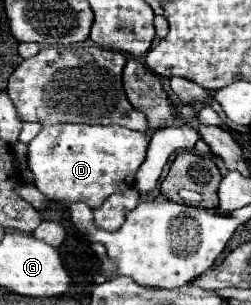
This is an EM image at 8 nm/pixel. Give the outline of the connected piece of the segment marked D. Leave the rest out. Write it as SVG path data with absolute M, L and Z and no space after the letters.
M54 124L42 128L28 144L28 168L34 174L36 188L52 202L86 202L90 208L100 206L110 194L134 186L134 176L146 158L148 138L124 126L86 126L86 124Z

